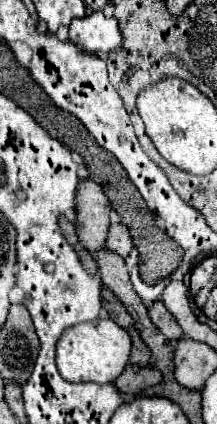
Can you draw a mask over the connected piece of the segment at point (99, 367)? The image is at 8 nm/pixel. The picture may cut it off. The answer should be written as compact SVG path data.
M98 319L70 327L56 347L56 365L68 383L114 383L130 357L130 335L112 319Z

